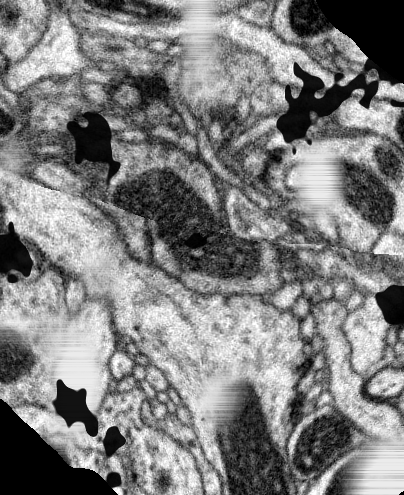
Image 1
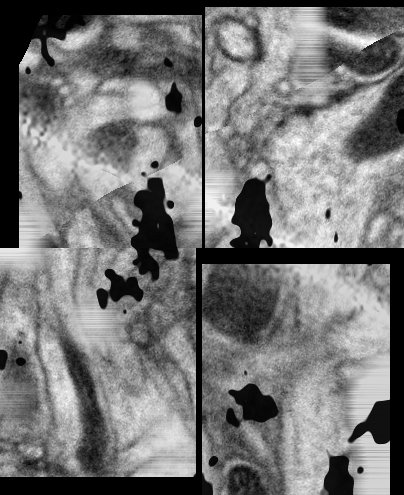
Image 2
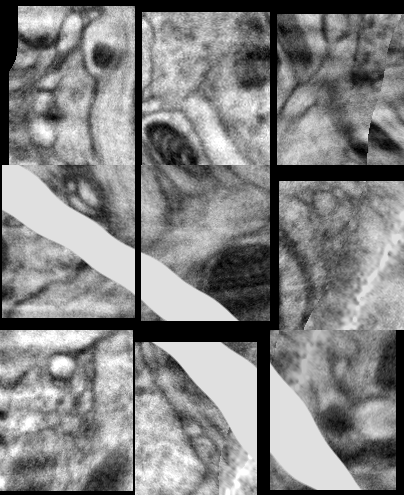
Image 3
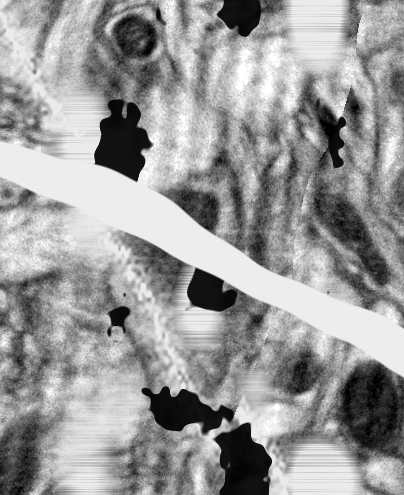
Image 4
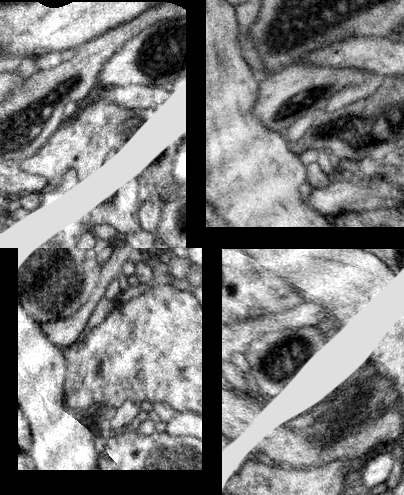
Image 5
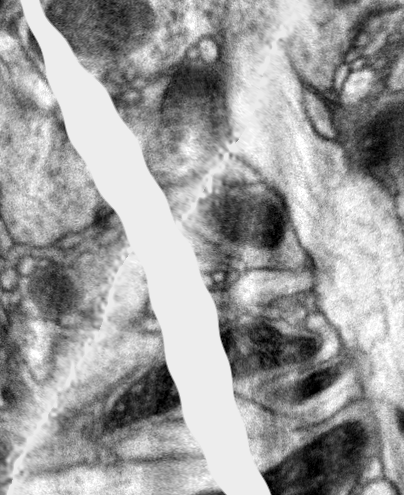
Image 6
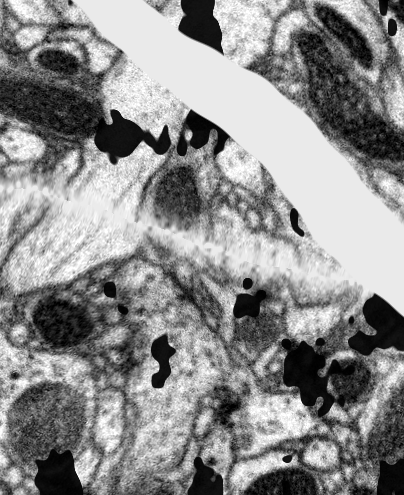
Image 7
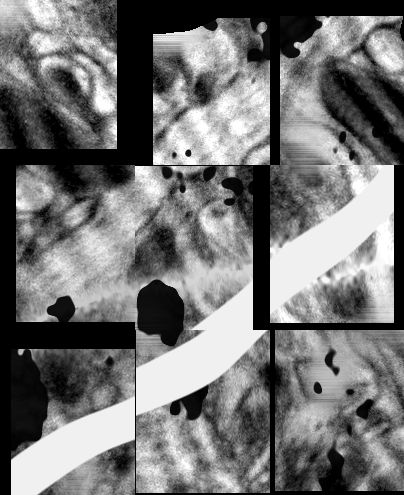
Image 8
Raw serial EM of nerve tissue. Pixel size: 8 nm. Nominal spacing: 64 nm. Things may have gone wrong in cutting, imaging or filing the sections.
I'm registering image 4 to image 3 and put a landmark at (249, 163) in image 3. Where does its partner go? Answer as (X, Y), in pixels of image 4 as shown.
(200, 56)

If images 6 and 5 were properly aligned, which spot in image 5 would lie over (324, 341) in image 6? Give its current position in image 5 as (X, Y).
(301, 137)

